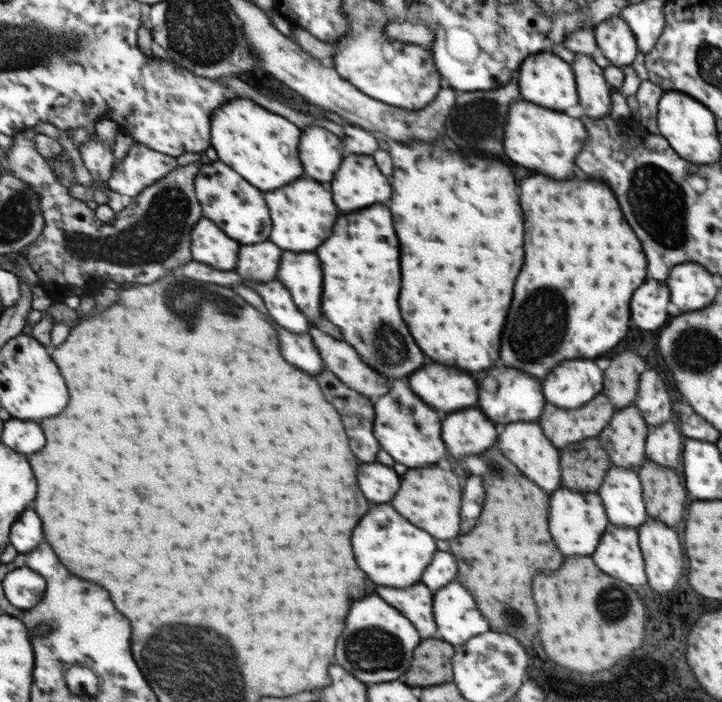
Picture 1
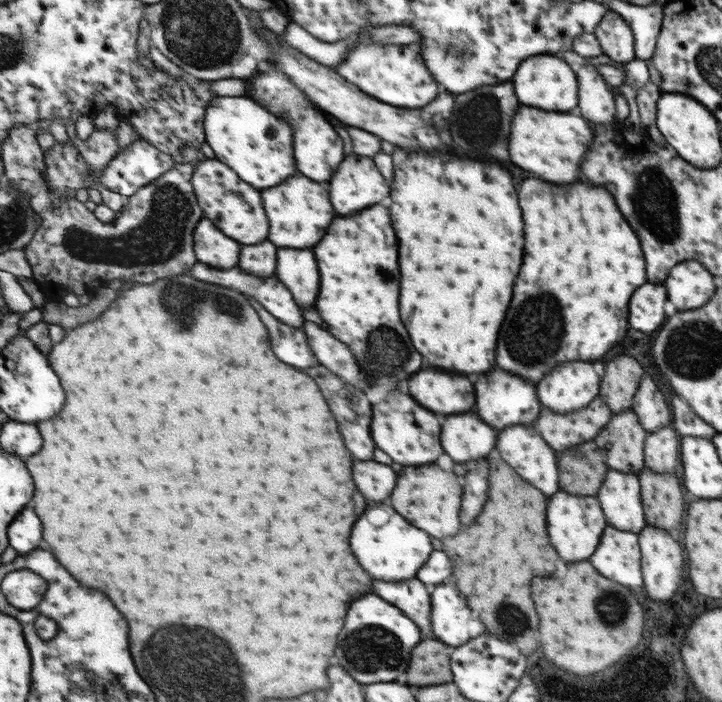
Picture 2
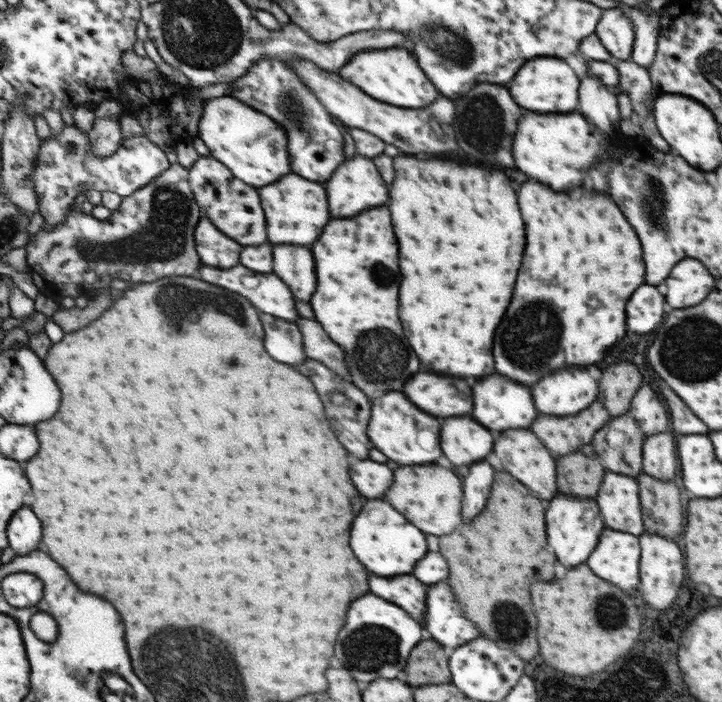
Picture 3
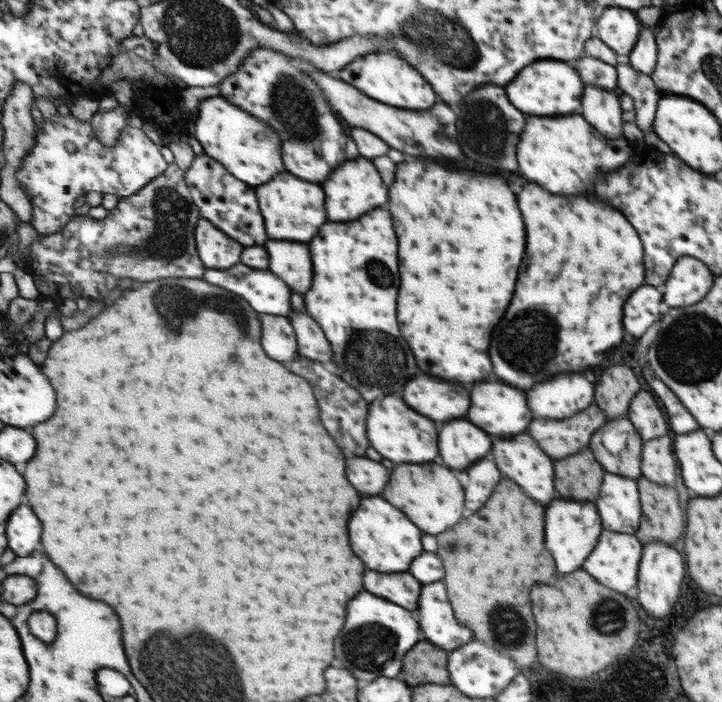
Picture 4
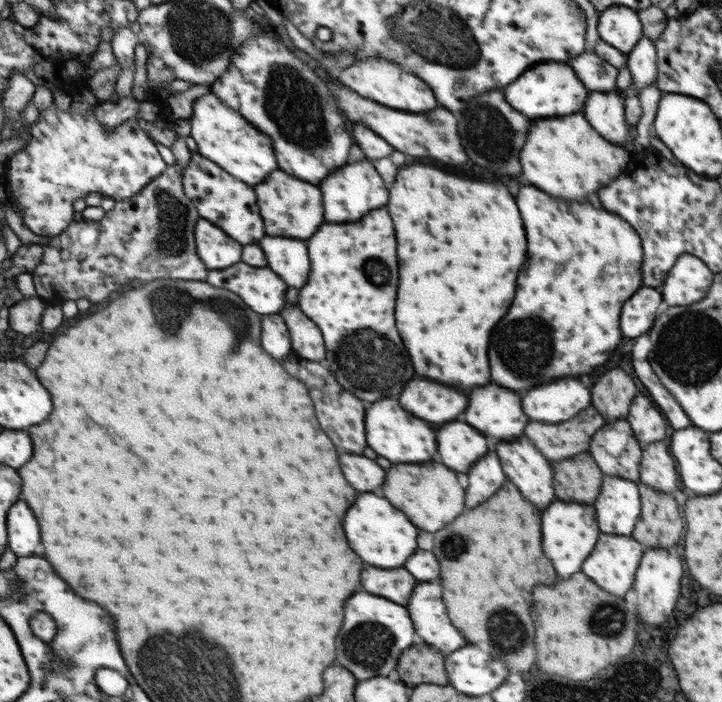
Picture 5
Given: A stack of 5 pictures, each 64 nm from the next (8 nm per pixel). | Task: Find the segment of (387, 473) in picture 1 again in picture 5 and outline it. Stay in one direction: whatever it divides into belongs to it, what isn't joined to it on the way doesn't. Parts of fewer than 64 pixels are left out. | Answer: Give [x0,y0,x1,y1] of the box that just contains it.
[339,454,383,492]

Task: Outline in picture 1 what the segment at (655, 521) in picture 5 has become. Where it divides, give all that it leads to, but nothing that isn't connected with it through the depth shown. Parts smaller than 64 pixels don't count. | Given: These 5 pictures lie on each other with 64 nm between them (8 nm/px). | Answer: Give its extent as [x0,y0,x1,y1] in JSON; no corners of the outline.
[639,460,685,528]

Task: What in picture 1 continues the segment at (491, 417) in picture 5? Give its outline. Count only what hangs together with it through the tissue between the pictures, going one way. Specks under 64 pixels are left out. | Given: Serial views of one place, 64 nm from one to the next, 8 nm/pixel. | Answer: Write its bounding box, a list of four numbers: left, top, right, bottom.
[471,366,546,423]

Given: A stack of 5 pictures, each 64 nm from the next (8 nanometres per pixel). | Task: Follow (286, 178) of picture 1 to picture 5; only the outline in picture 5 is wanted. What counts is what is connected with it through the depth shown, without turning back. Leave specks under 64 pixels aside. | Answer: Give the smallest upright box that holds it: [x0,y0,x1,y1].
[189,93,279,187]

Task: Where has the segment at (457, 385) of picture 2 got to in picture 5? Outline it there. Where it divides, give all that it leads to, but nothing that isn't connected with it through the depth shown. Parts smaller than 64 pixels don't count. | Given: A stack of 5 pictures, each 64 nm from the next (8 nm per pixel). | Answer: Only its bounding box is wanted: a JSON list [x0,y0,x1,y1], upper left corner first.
[399,380,467,424]

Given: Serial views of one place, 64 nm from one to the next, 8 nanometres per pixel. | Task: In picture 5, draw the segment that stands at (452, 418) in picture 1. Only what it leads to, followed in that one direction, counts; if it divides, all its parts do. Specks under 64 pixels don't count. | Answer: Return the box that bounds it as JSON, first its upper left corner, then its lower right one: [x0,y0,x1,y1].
[439,422,485,474]

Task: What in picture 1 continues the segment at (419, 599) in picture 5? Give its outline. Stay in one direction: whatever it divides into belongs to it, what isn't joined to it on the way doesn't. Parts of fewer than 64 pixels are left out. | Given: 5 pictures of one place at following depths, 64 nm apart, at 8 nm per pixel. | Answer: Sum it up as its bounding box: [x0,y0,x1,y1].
[433,579,490,646]

